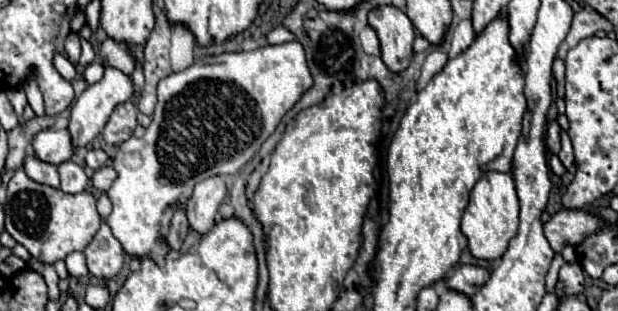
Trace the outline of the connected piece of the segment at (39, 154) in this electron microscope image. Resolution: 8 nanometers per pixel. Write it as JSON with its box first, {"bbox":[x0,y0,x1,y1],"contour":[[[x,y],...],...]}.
{"bbox":[32,130,72,166],"contour":[[[42,130],[36,134],[34,140],[32,140],[32,148],[36,148],[34,154],[42,162],[58,166],[58,164],[70,160],[70,156],[72,156],[72,142],[68,138],[68,130],[58,130],[58,132]]]}

